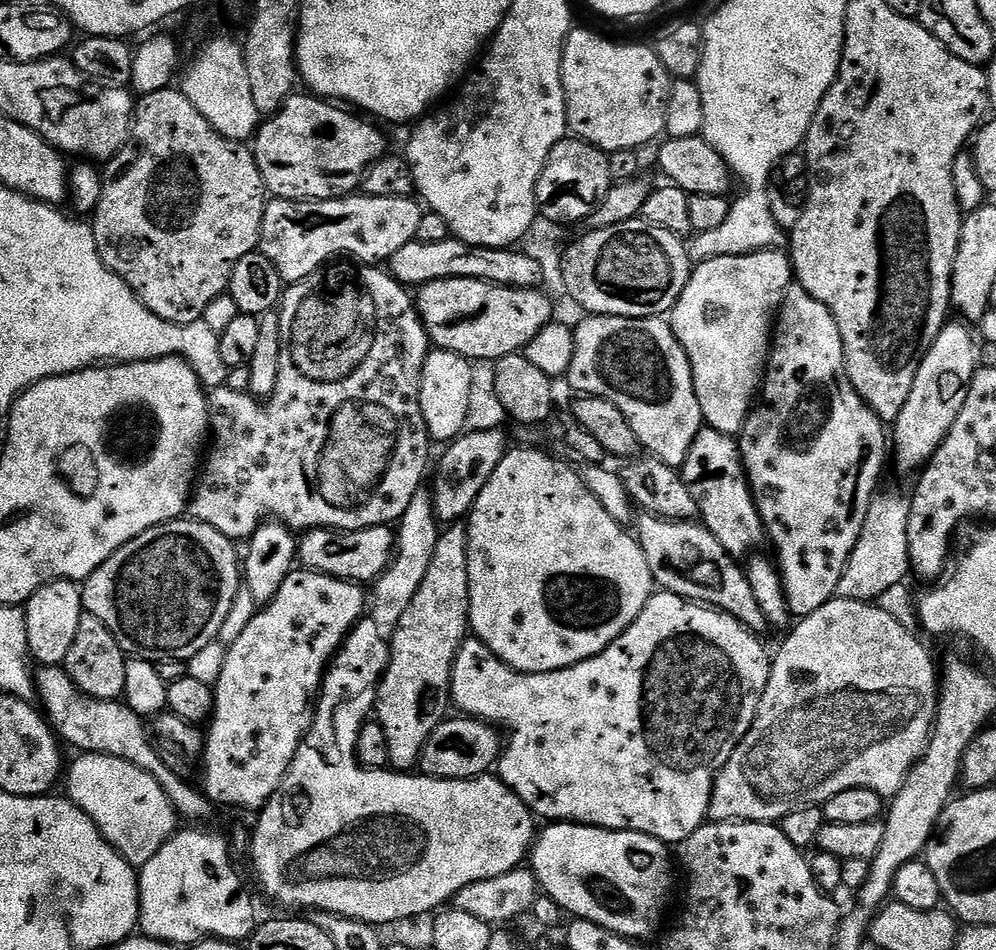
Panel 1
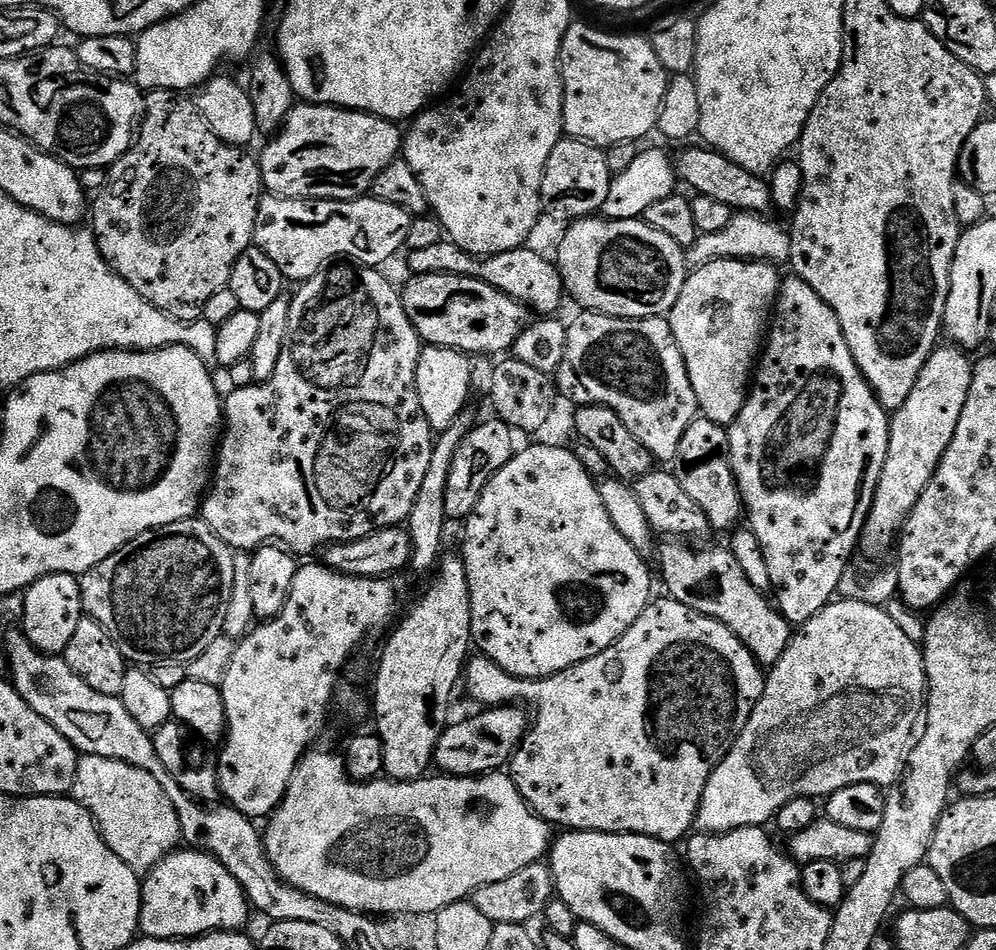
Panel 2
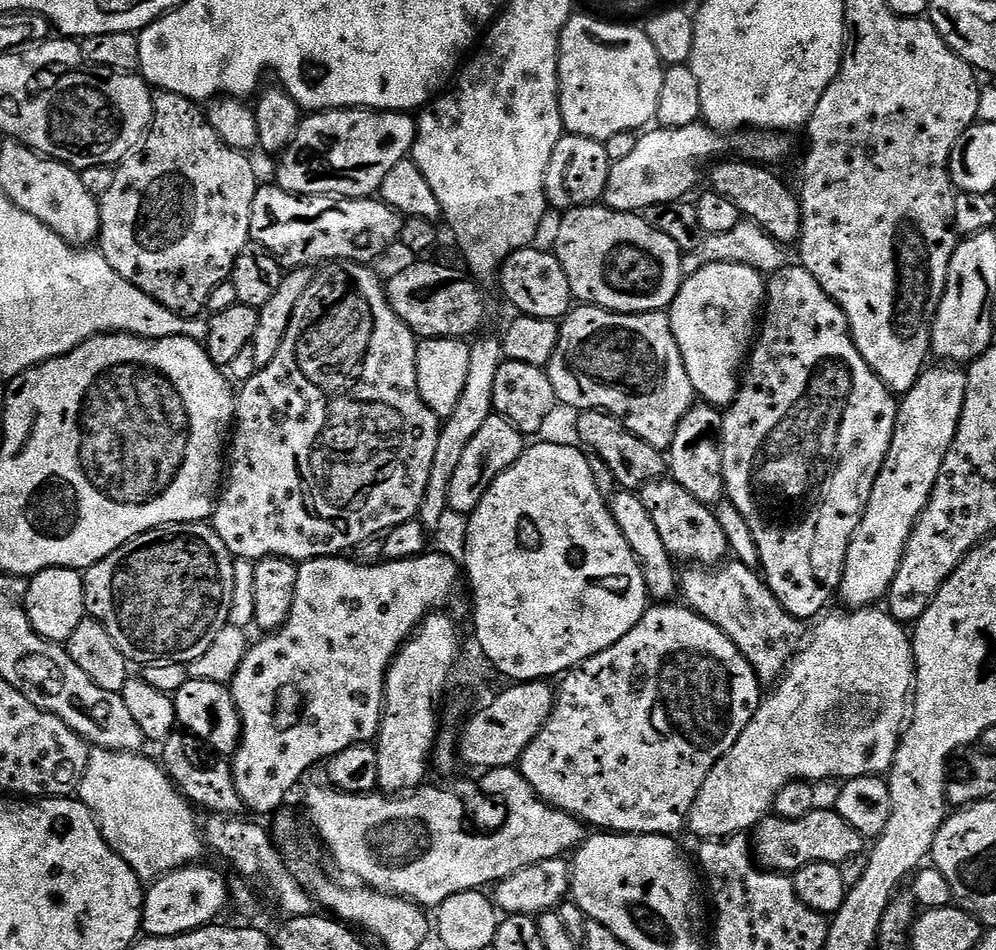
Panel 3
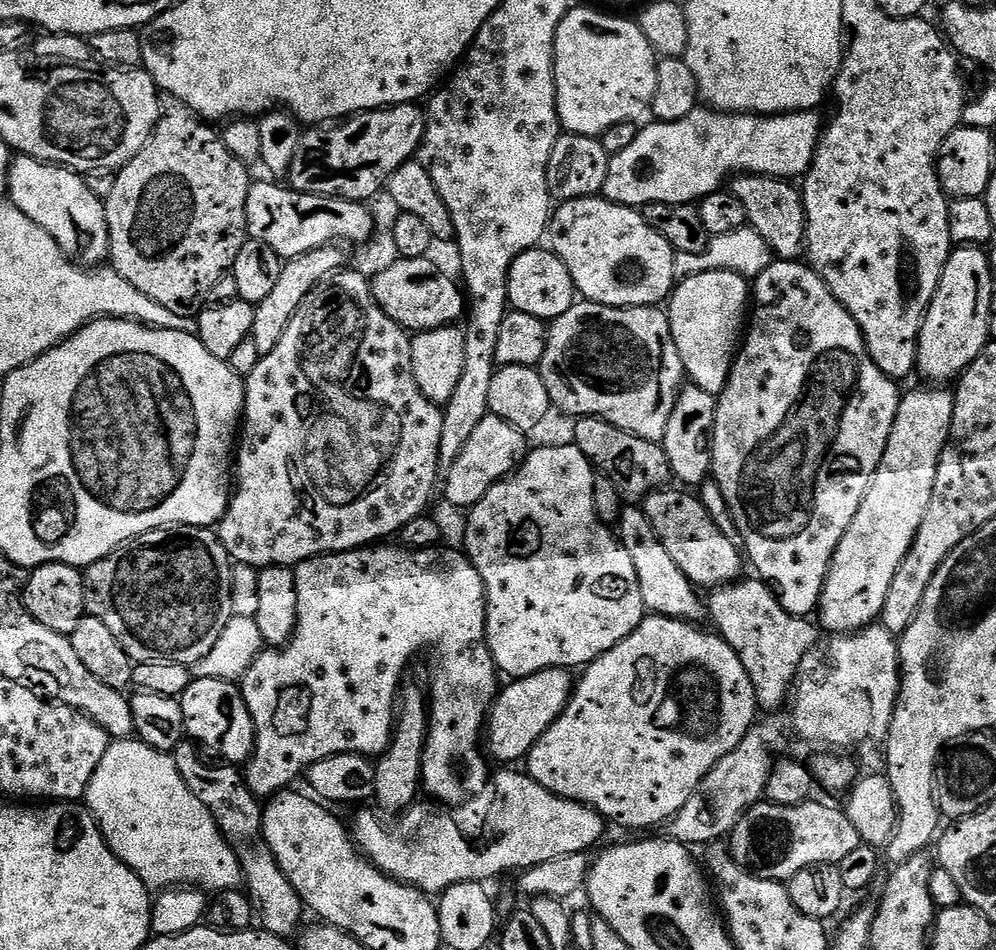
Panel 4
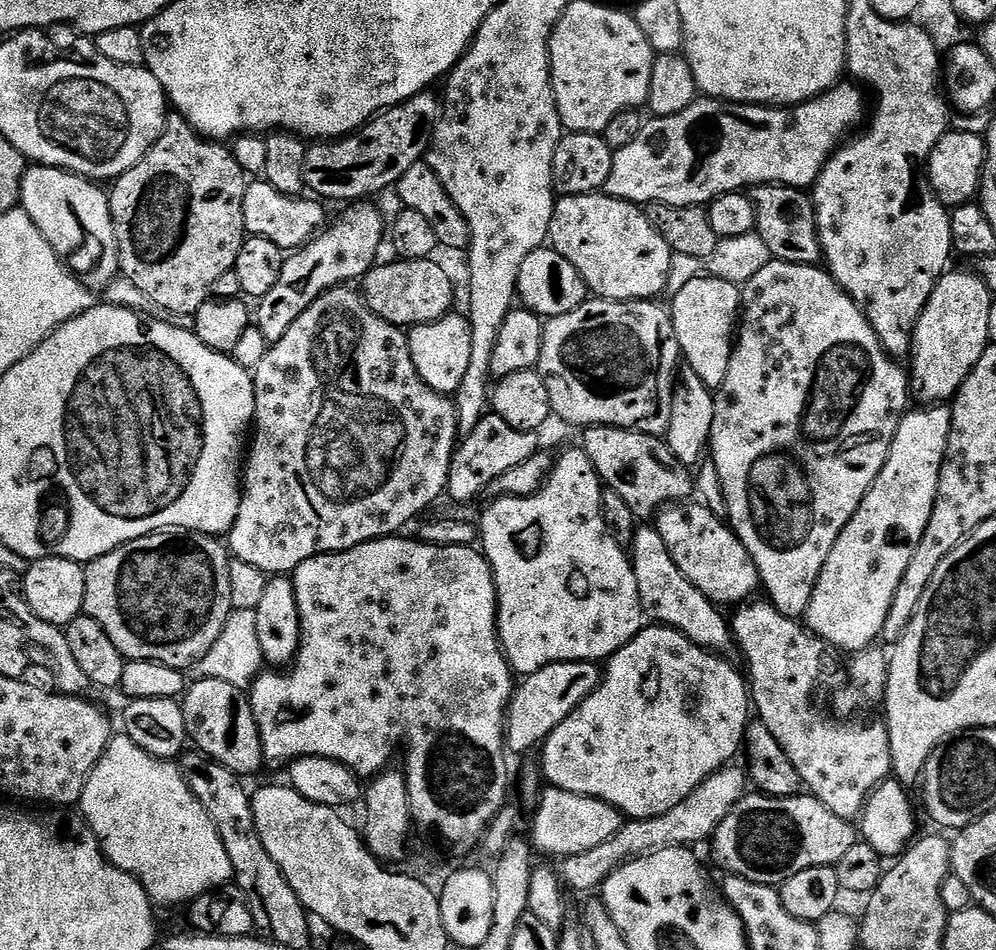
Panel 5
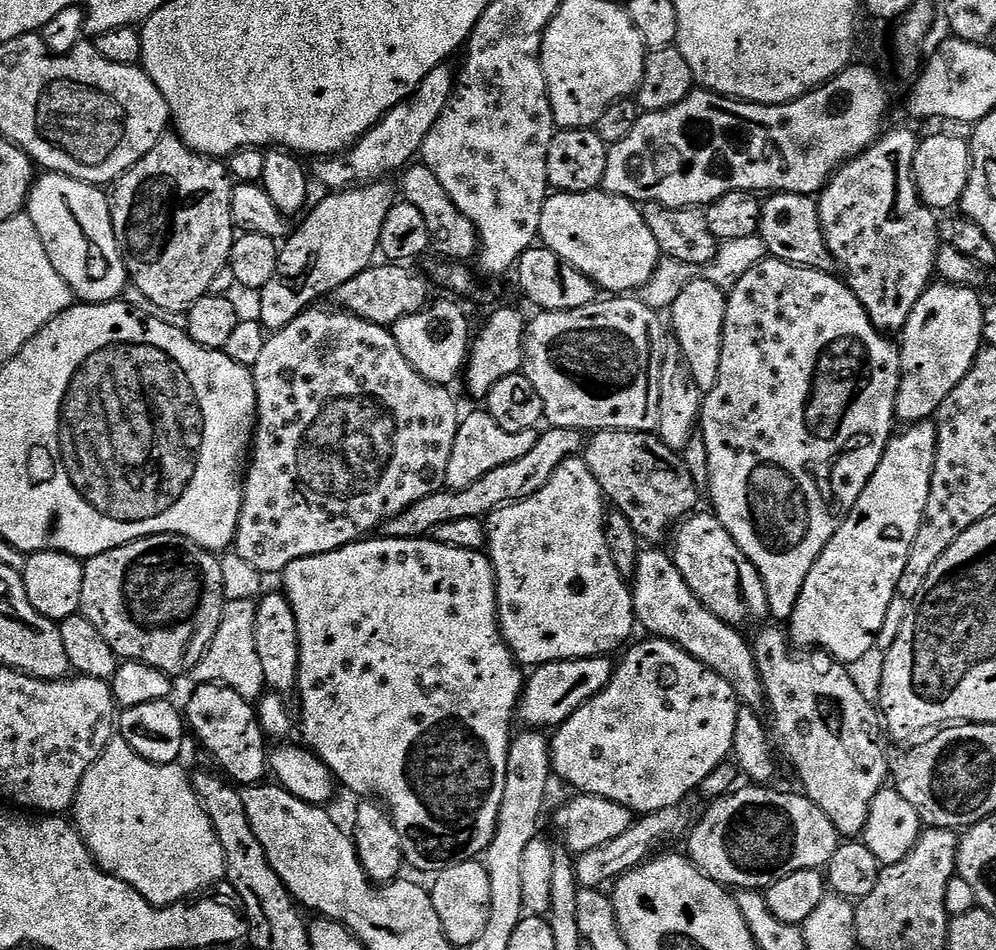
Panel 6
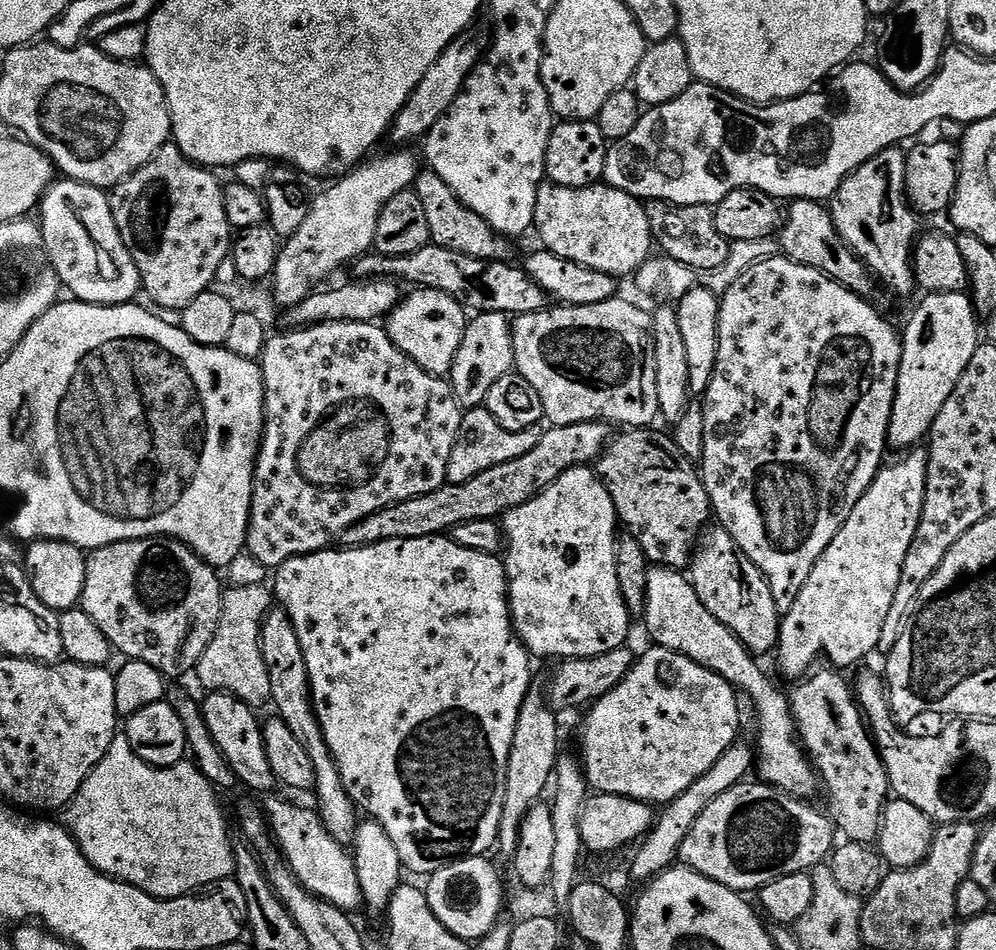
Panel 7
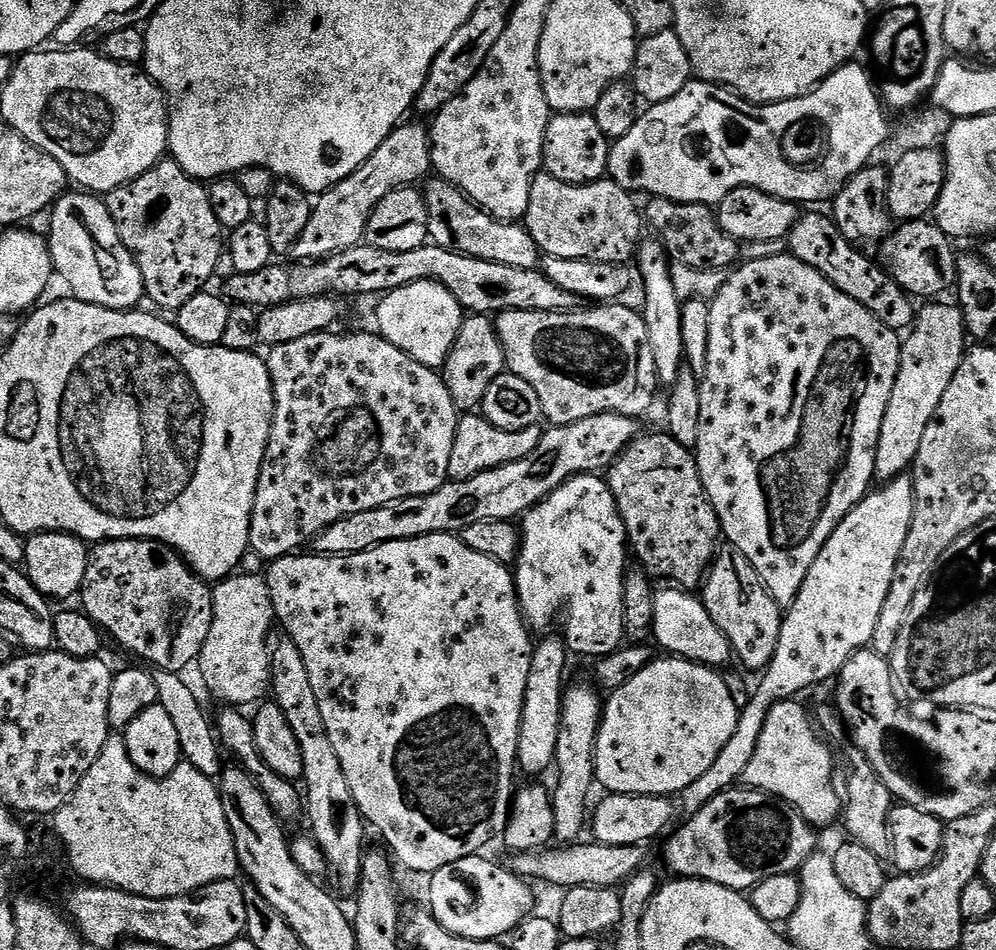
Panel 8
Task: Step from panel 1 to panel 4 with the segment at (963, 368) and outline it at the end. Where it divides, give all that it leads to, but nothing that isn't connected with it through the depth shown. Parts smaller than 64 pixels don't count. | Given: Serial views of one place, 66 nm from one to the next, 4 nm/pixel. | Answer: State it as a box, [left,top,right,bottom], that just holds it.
[818,387,956,634]

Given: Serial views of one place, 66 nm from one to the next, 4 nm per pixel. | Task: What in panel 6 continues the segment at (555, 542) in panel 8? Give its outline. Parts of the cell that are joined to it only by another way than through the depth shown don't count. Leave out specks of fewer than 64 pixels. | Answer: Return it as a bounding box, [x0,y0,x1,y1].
[486,456,633,666]

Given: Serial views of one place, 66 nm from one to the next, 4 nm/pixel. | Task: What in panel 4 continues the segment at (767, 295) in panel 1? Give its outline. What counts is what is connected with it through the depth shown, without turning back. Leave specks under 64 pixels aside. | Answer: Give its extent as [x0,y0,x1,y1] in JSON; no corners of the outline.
[666,272,750,397]

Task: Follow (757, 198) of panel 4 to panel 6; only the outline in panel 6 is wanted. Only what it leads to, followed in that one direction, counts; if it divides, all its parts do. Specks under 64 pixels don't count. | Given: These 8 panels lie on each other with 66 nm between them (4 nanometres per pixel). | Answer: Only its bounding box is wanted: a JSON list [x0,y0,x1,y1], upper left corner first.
[758,192,833,272]

